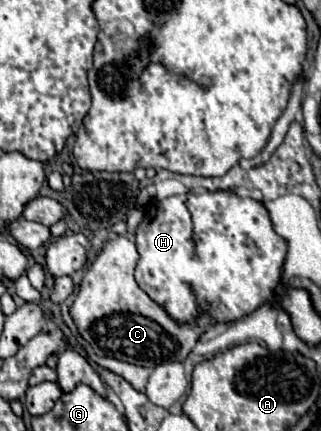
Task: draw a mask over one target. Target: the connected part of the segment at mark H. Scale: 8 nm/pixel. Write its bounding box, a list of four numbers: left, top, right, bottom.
[136,191,286,323]

